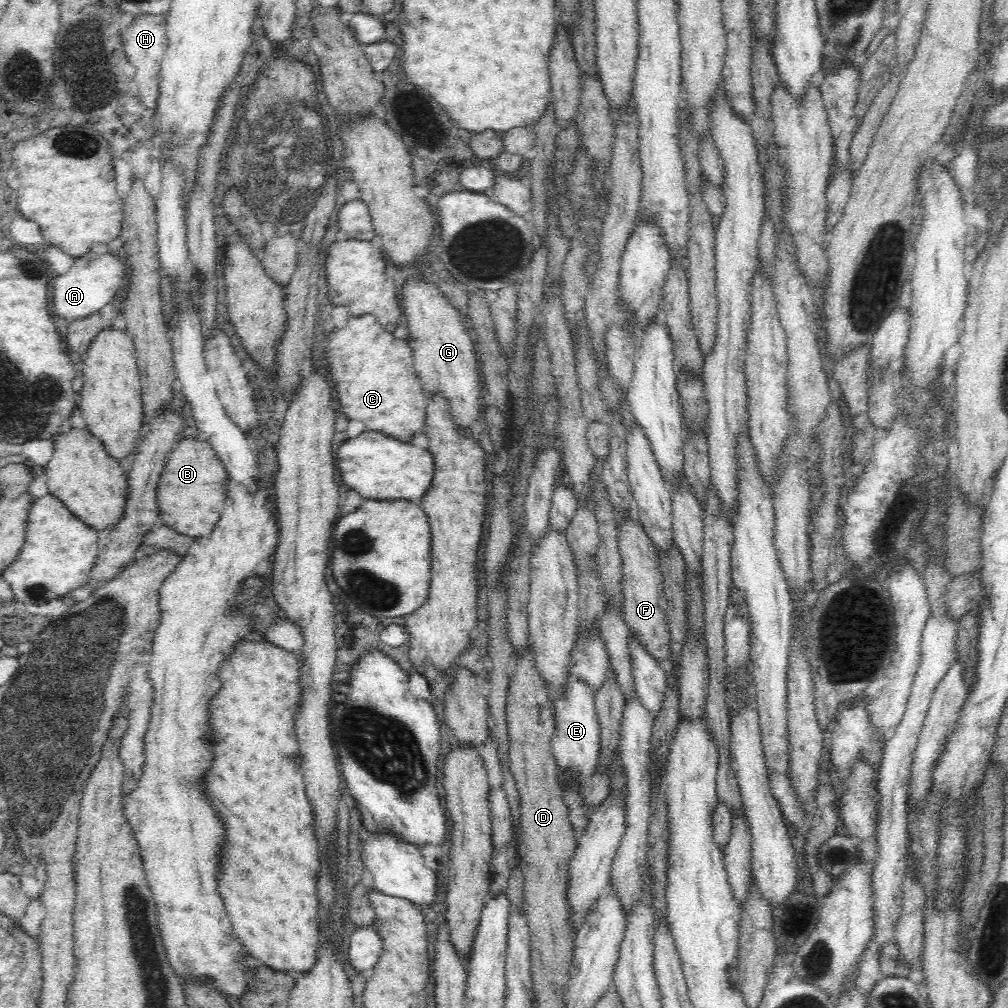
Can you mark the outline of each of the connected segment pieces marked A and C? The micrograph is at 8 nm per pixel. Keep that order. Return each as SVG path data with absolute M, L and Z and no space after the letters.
M88 252L84 256L77 257L72 268L66 274L56 277L53 282L50 292L52 295L52 316L71 323L98 313L118 292L124 274L126 274L126 267L120 263L118 255L114 253L95 255Z
M373 314L349 315L346 326L334 326L328 336L320 360L324 360L323 368L326 368L334 400L347 418L362 420L366 430L384 433L406 443L412 434L423 432L428 395L415 371L413 352L406 340L396 340L392 332L386 330Z

